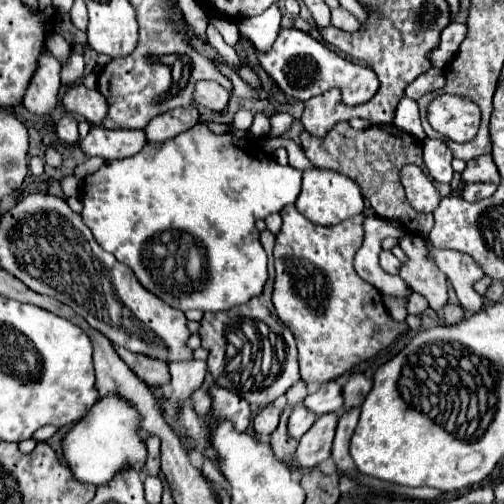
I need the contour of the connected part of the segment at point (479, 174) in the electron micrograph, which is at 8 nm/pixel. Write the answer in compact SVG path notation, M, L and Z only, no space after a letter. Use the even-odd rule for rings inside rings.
M483 154L483 156L469 160L467 168L463 170L461 176L465 182L491 182L491 184L501 182L501 176L497 172L497 166L495 166L491 154Z

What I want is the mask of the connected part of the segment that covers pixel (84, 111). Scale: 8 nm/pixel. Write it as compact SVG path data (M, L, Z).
M83 84L71 86L67 94L63 96L63 106L73 112L83 116L91 124L101 124L107 114L107 102L97 90L89 90Z

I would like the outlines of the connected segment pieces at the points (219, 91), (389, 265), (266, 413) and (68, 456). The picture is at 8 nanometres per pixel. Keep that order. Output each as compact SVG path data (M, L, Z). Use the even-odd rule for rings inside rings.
M197 82L195 86L195 104L203 104L211 110L225 110L231 94L217 82Z
M387 250L381 252L379 264L381 264L381 268L383 268L387 274L399 274L399 270L401 270L401 262L399 262L391 252L387 252Z
M265 406L255 418L253 418L253 428L257 434L271 434L277 424L279 424L281 412L275 406Z
M119 392L101 396L91 406L91 410L87 410L87 414L77 420L63 436L63 458L67 460L73 478L79 484L105 486L123 470L143 470L143 464L147 460L147 446L141 436L141 422L143 416Z

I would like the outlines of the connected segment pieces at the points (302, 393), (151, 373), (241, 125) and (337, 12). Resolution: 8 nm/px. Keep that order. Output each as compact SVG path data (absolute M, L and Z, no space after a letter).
M299 380L295 386L291 386L289 390L287 390L287 406L293 406L295 402L301 402L305 396L307 396L307 388L305 388L305 382L303 380Z
M115 348L117 354L121 356L121 360L147 384L147 386L163 386L171 382L171 374L165 362L147 358L143 354L131 354L129 350L123 348Z
M239 110L239 112L235 114L235 118L233 118L233 128L237 128L237 130L247 130L247 128L251 126L251 122L253 122L253 114L251 114L249 110Z
M342 7L331 10L331 25L350 33L360 28L357 19Z

